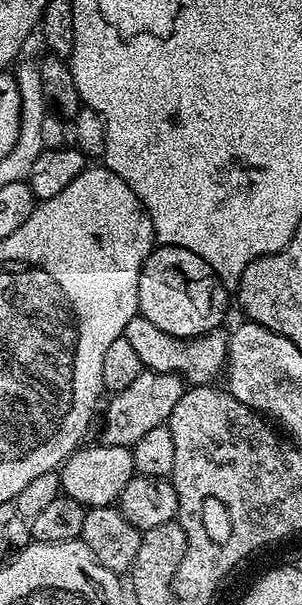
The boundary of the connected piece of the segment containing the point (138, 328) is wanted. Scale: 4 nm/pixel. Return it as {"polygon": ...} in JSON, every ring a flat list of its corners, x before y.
{"polygon":[[137,315,126,323,124,336,126,343,142,359,145,369,156,373,177,373,189,386,210,385,216,376,225,372,228,364,228,333,223,328,212,329,200,337,175,337,166,331,158,331,150,319]]}

